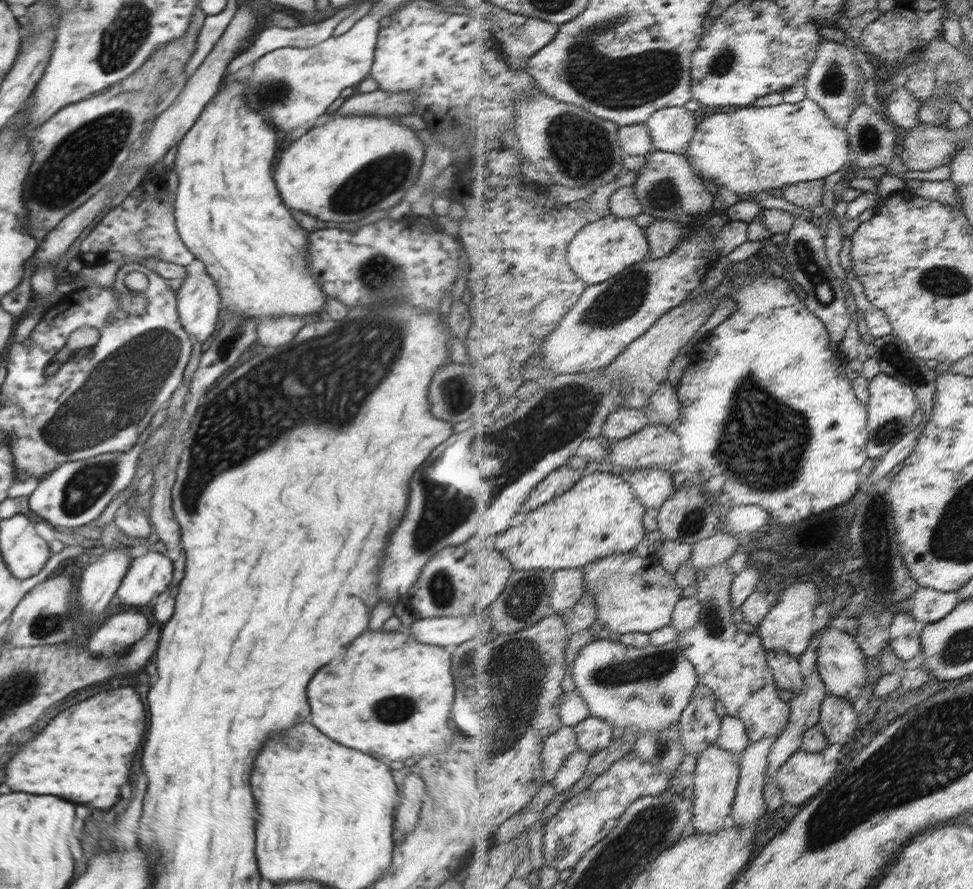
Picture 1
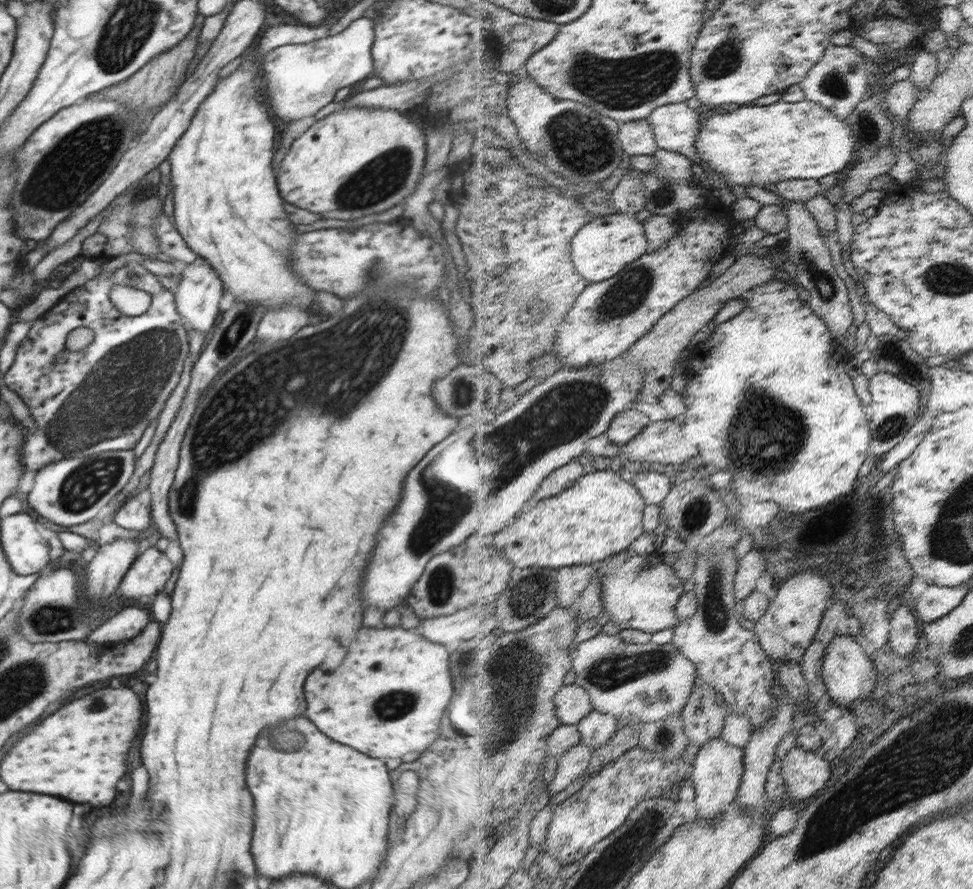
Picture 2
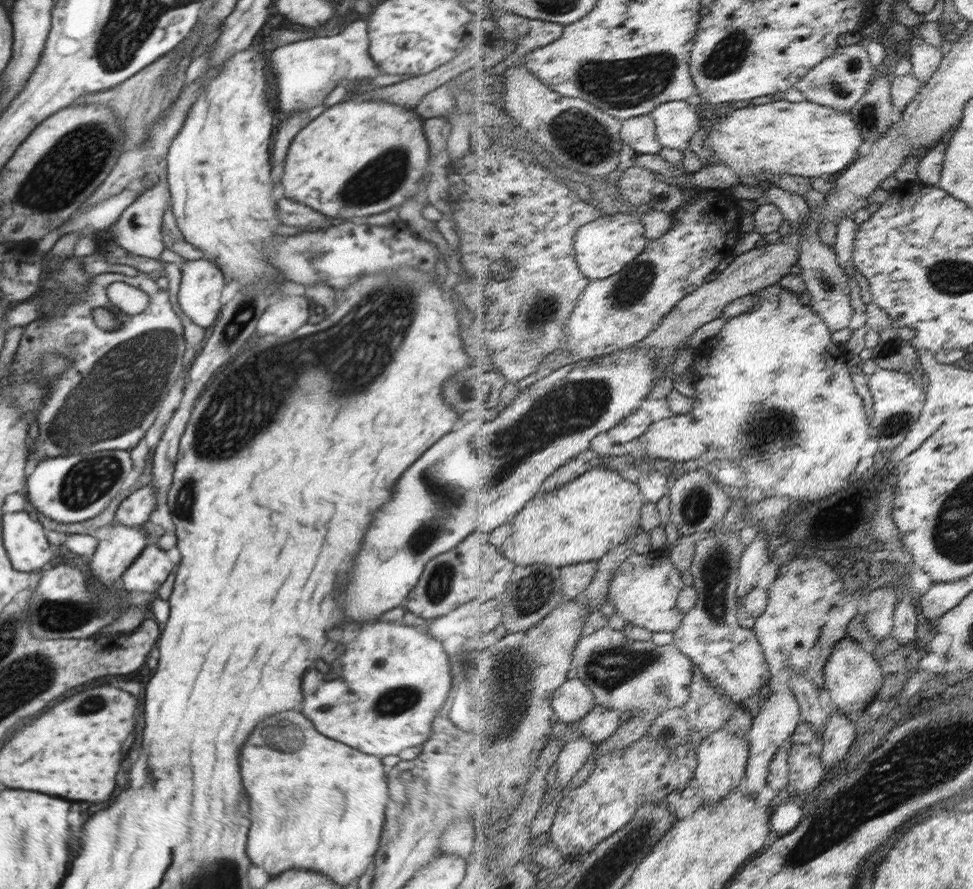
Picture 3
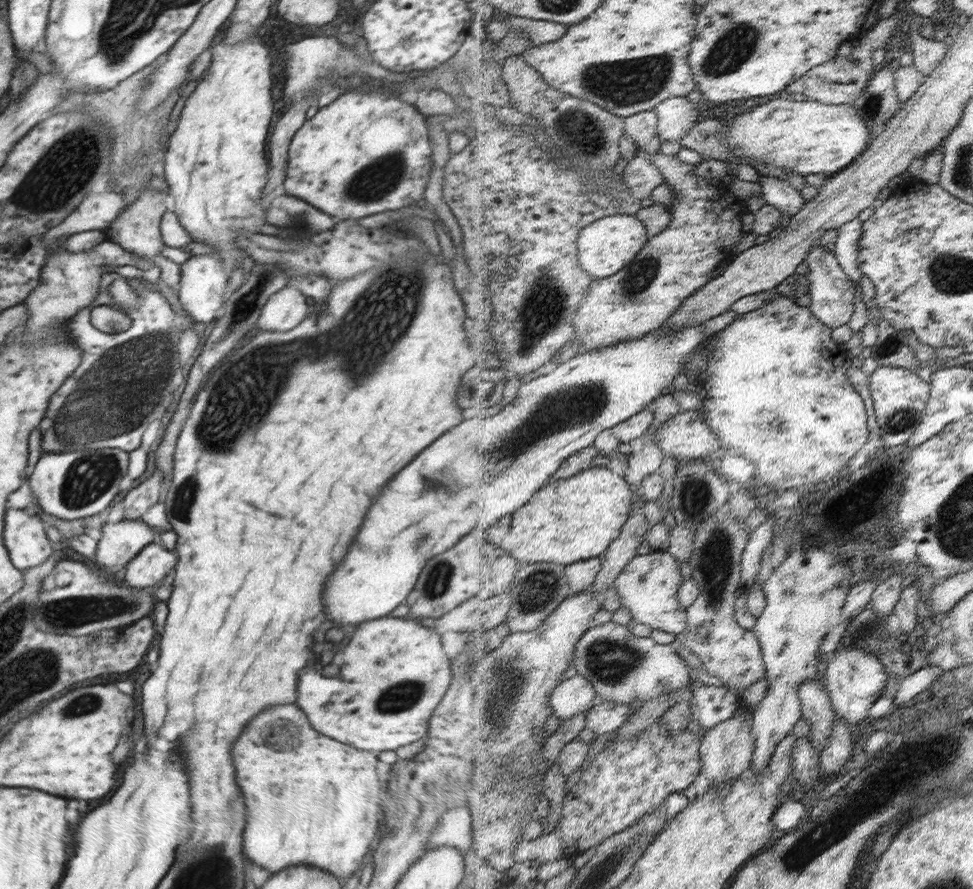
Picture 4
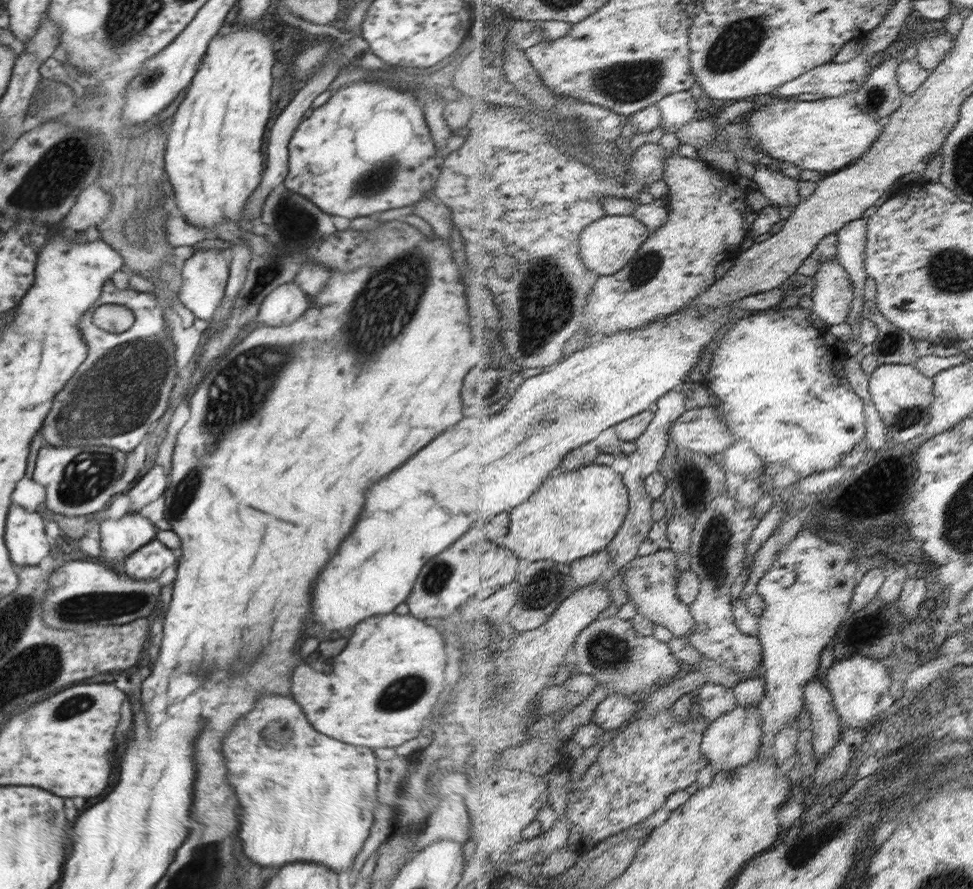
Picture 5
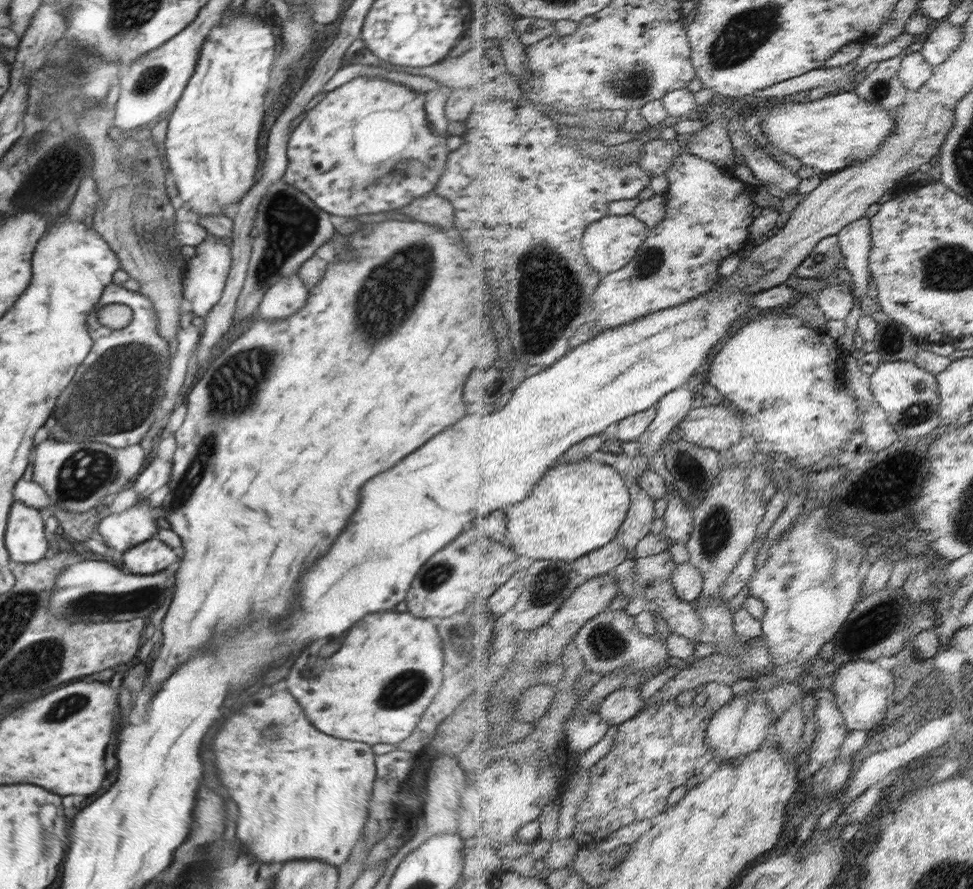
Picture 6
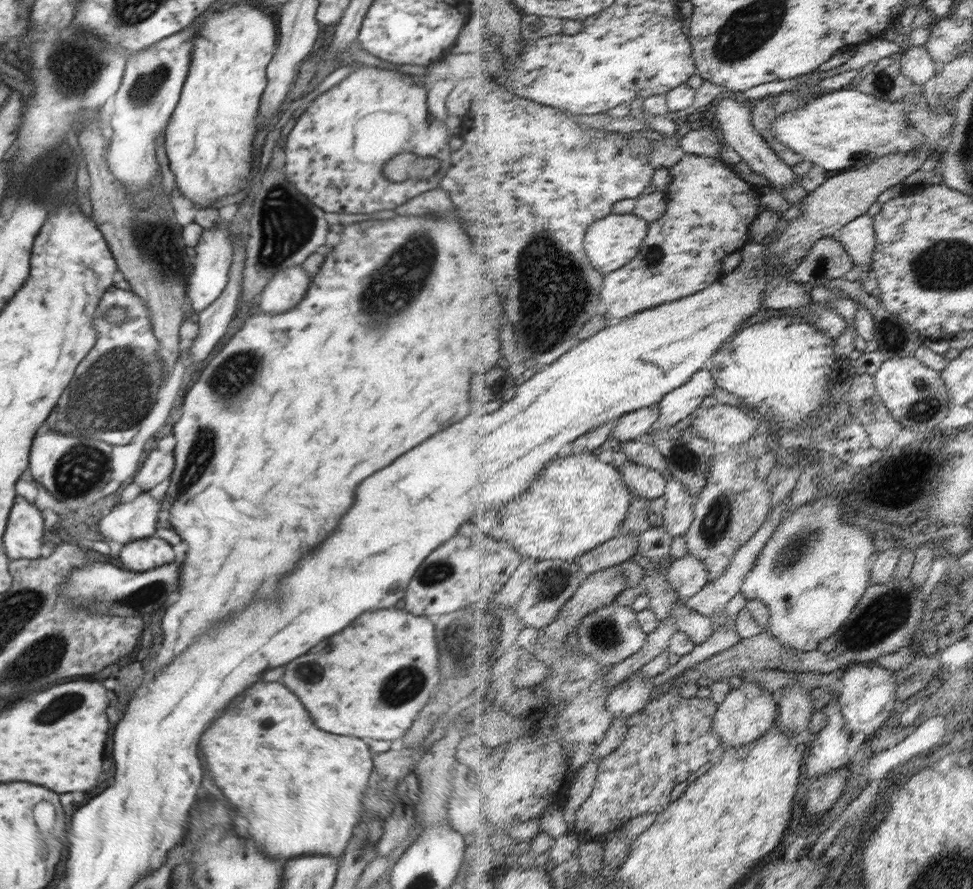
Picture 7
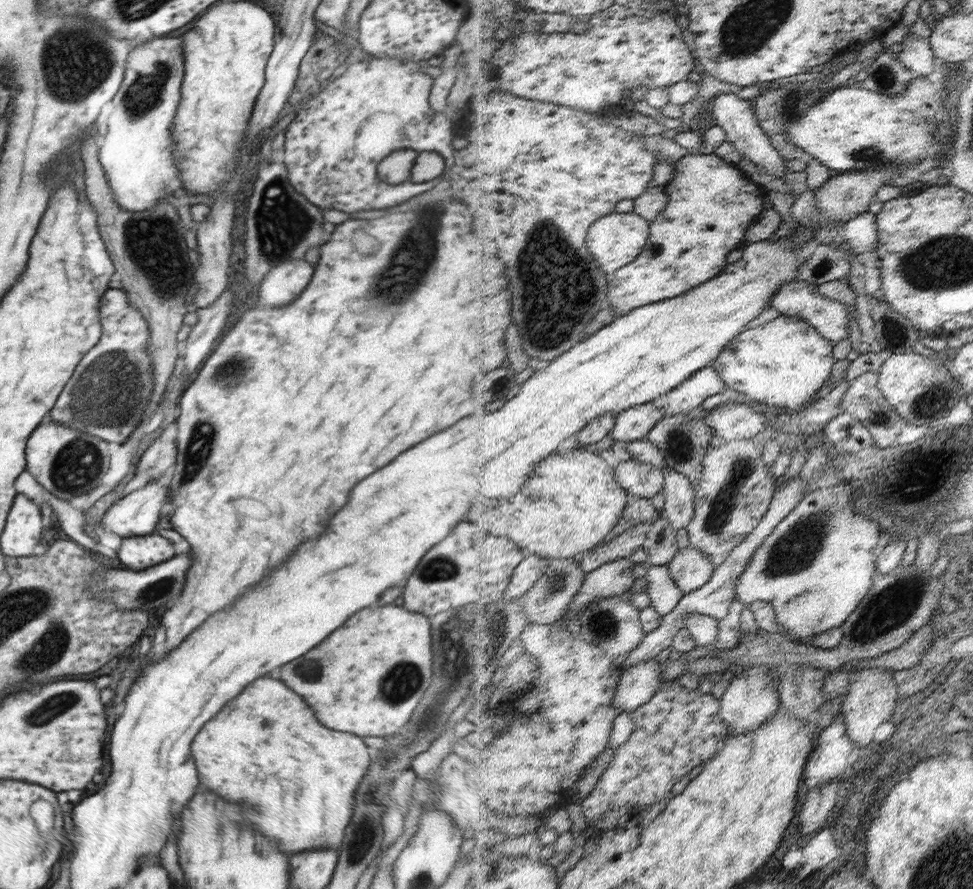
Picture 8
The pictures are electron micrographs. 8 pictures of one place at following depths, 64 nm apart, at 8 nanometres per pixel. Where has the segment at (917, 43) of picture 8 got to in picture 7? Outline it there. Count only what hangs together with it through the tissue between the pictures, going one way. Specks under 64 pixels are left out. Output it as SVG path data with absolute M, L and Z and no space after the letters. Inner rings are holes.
M924 40L905 51L902 56L904 73L912 78L915 85L926 86L927 80L934 76L936 66L934 66L935 62L930 57Z

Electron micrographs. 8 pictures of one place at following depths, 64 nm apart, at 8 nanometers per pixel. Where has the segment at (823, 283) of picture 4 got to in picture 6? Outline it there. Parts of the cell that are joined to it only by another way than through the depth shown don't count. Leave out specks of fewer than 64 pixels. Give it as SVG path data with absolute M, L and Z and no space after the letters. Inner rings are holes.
M849 268L838 270L826 280L828 286L820 291L818 302L821 316L827 319L844 320L856 308L854 273Z

